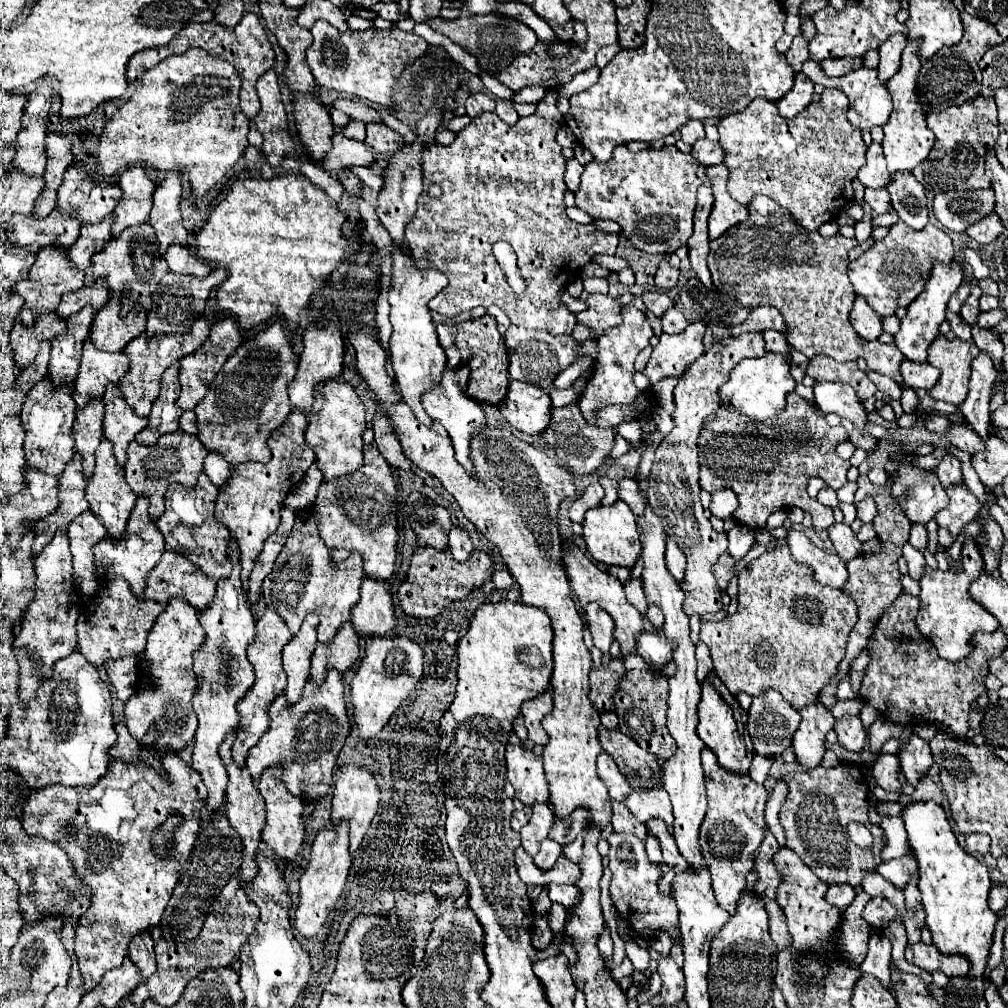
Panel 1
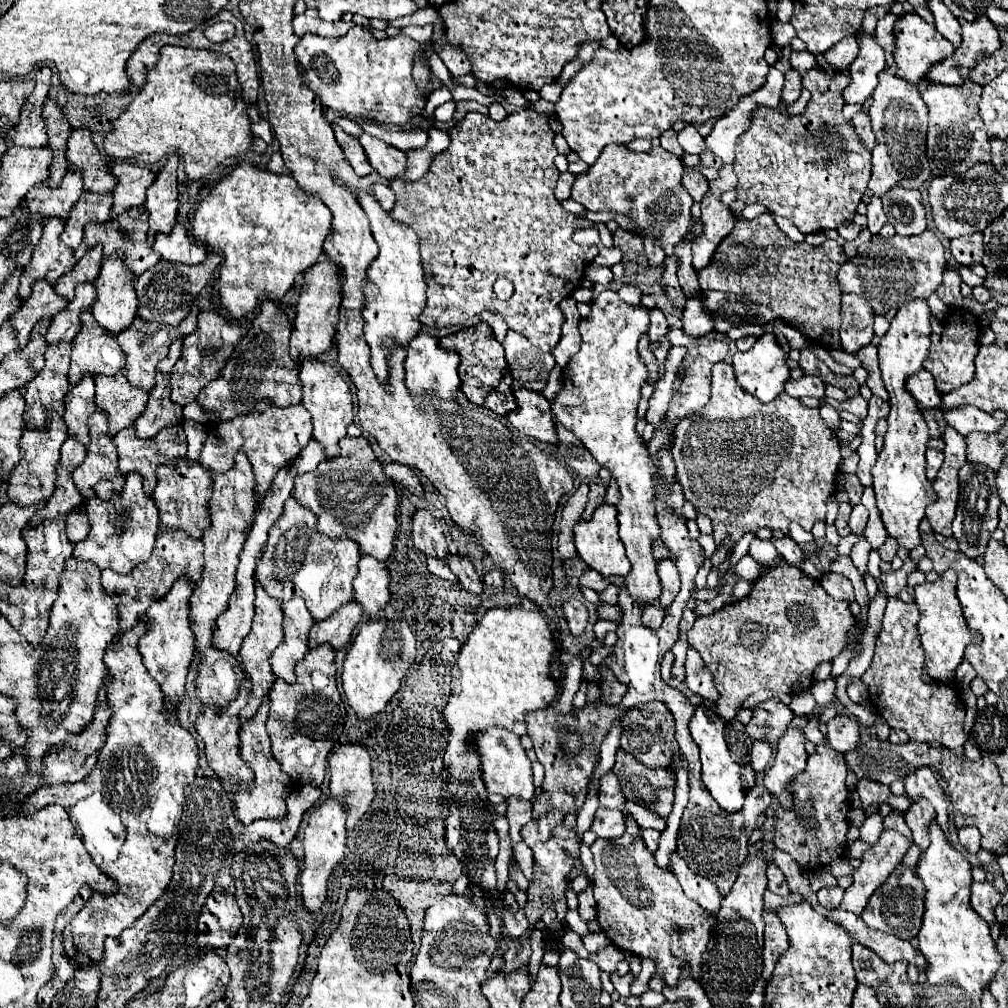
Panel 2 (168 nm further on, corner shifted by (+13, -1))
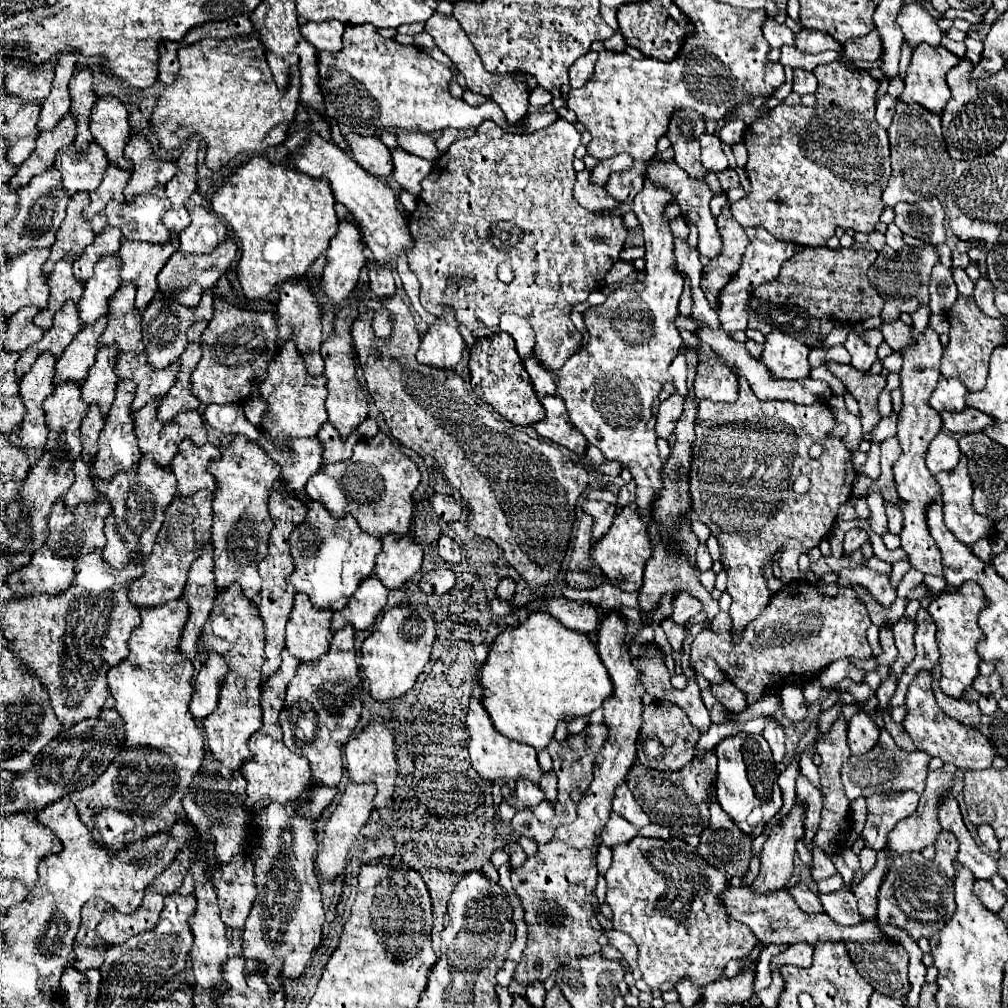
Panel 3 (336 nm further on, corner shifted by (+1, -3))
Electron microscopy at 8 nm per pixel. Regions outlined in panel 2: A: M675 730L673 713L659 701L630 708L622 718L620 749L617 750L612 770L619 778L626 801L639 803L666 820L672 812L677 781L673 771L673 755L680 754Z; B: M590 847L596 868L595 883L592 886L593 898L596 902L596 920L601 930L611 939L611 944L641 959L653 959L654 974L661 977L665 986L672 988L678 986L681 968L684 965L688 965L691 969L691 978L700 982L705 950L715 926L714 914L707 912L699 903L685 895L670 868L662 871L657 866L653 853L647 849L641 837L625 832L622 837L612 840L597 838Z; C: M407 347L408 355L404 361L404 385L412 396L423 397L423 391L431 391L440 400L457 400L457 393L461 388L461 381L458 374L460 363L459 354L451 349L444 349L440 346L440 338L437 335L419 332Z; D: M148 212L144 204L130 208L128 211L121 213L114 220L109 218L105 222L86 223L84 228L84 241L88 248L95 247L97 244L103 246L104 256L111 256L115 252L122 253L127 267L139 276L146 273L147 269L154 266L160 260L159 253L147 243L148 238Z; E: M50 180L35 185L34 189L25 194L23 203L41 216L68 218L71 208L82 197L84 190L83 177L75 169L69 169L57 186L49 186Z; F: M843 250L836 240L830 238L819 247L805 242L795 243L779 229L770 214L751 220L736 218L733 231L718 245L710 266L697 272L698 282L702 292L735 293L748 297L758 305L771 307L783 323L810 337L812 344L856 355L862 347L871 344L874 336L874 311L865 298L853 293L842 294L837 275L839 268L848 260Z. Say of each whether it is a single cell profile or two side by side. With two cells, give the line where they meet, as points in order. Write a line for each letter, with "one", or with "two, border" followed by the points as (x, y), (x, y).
A: two, border (620, 748), (628, 752), (638, 762), (647, 766), (672, 767)
B: one
C: one
D: one
E: one
F: two, border (842, 294), (839, 311), (841, 318), (838, 339), (840, 350)

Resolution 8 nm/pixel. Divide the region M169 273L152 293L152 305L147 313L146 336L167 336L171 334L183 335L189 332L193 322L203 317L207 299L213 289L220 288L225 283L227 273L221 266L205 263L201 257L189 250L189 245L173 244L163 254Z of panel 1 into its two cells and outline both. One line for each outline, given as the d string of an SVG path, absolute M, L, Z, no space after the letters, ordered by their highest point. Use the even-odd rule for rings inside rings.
M175 243L166 249L163 257L167 262L169 273L177 275L206 278L214 269L212 264L205 263L201 257L193 254L189 250L189 245Z
M221 266L214 267L206 278L183 276L174 273L165 274L164 279L152 293L152 305L147 313L146 336L167 336L171 334L183 335L189 332L193 322L203 317L207 299L213 289L220 288L225 283L227 273Z

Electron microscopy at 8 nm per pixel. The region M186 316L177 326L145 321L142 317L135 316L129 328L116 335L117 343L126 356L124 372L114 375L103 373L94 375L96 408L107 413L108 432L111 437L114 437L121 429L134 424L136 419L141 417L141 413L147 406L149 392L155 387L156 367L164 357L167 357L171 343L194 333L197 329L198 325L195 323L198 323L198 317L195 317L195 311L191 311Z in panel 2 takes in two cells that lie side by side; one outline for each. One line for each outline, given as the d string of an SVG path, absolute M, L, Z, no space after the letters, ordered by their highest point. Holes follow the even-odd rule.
M195 311L186 315L179 325L172 326L156 321L145 321L142 317L135 316L129 328L118 333L117 343L122 351L125 352L126 365L124 374L133 387L143 389L143 392L150 392L155 387L156 367L164 357L168 355L168 349L171 343L179 338L194 333L198 325L198 317L195 317Z
M124 372L94 375L96 408L108 415L108 432L114 437L134 424L147 406L149 392L133 387Z

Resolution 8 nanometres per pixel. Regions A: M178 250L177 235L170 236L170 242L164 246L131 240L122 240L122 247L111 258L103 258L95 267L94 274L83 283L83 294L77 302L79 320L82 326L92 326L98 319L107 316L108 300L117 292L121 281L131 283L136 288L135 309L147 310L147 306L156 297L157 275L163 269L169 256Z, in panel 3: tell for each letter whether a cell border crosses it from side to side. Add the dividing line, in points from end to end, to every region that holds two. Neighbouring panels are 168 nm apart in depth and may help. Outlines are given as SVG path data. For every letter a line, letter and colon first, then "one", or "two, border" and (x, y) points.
A: two, border (116, 254), (119, 260), (119, 278), (121, 280)

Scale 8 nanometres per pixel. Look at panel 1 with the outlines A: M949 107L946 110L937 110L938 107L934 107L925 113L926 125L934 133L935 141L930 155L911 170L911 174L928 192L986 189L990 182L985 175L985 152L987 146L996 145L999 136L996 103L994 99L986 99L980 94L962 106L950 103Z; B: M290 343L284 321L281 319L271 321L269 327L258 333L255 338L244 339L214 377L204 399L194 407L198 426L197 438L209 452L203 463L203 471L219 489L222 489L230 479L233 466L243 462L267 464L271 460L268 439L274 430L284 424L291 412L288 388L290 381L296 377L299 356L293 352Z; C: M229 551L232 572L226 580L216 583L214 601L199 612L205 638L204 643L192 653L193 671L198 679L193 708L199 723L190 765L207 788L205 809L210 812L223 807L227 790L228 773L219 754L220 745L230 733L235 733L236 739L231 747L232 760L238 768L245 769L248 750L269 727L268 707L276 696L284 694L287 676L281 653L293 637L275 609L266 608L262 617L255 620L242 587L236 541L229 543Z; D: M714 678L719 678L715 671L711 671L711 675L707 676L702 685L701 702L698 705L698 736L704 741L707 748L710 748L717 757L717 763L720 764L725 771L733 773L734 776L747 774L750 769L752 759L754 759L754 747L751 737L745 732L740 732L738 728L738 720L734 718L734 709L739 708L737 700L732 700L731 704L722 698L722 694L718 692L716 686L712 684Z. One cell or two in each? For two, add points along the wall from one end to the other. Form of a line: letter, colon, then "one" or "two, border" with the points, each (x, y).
A: one
B: two, border (209, 453), (217, 453), (233, 465)
C: two, border (255, 620), (253, 639), (246, 647), (254, 682), (236, 705), (236, 734)
D: one

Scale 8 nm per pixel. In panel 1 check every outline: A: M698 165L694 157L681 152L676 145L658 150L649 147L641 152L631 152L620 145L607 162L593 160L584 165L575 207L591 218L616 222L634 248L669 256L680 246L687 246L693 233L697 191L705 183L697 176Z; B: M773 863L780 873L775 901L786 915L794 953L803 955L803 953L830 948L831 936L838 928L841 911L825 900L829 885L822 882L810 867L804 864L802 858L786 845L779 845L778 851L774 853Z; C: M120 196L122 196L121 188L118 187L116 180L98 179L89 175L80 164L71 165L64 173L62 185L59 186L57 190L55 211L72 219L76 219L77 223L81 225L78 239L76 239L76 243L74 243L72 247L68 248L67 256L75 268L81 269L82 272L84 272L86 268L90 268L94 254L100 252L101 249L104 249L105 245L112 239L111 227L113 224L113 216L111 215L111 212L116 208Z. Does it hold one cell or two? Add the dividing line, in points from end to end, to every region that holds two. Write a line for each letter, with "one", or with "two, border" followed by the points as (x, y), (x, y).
A: one
B: one
C: two, border (110, 215), (106, 215), (99, 222), (81, 225)

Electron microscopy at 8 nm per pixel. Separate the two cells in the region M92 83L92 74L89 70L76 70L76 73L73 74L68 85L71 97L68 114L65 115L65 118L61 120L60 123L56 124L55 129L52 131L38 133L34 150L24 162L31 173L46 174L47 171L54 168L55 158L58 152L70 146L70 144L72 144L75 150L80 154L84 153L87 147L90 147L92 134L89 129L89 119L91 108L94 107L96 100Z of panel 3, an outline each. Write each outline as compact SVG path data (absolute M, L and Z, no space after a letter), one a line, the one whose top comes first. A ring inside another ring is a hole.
M76 70L68 85L71 97L68 114L72 115L76 125L72 145L80 154L84 153L92 142L89 119L96 100L92 83L92 74L89 70Z
M71 114L65 115L52 131L38 133L36 144L24 162L31 173L46 174L54 168L55 158L60 150L70 146L75 140L76 125Z

